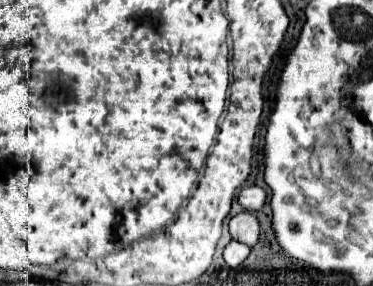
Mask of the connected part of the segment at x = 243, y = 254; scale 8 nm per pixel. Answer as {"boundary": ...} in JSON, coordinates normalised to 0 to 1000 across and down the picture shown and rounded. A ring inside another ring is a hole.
{"boundary":[[[617,839],[617,853],[601,874],[601,909],[606,909],[611,930],[633,937],[633,930],[643,930],[665,902],[665,888],[670,888],[670,867],[660,853]]]}

